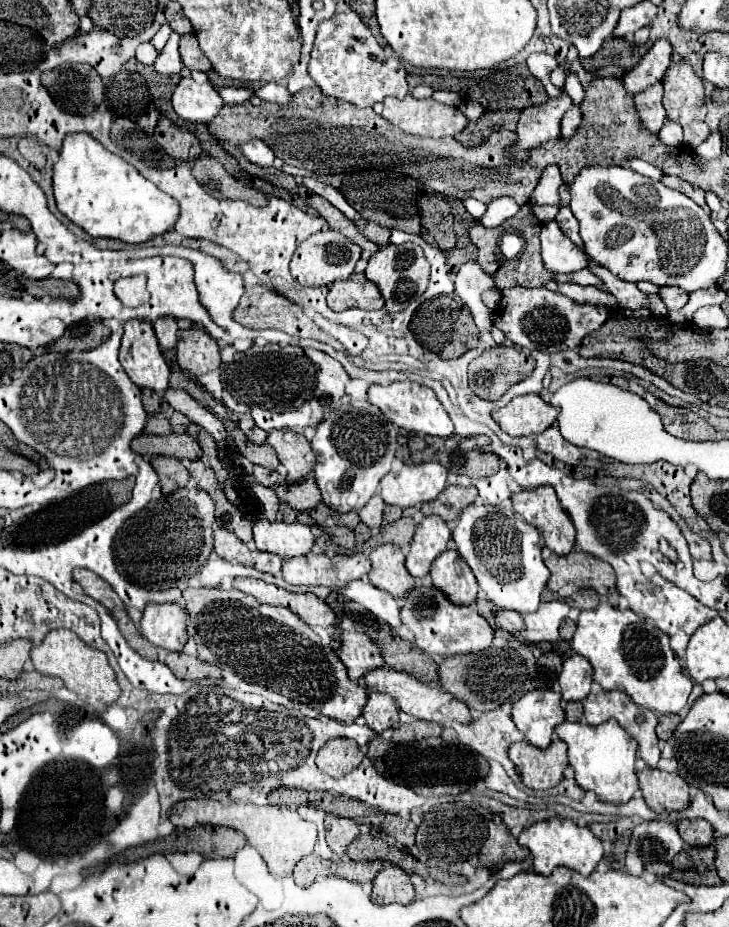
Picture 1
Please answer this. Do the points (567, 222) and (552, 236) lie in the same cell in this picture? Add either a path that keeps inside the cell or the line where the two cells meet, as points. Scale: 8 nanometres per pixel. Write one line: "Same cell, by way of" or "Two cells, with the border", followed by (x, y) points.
Two cells, with the border (554, 221), (565, 233), (565, 236), (568, 236), (569, 240), (573, 241), (573, 244), (584, 250)

